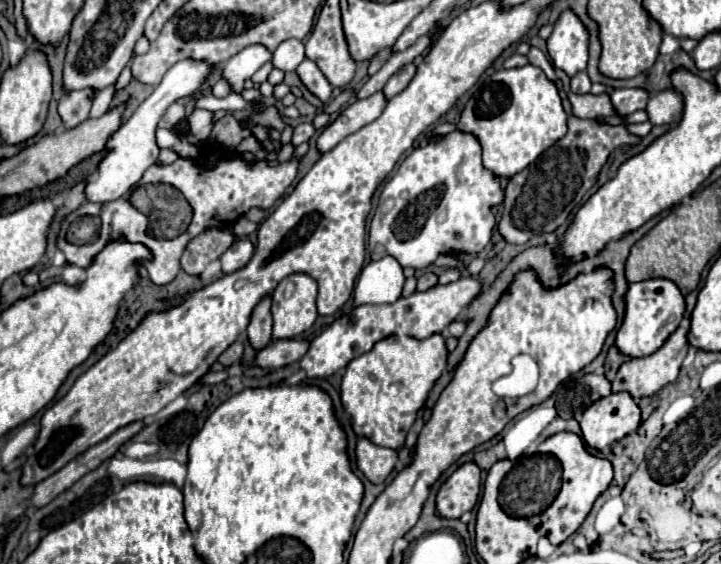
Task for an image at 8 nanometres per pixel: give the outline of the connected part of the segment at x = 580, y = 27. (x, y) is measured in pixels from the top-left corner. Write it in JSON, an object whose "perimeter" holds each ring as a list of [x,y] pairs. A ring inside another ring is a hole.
{"perimeter":[[[566,10],[554,24],[554,32],[548,38],[548,56],[552,64],[564,70],[570,78],[586,70],[588,30],[570,10]]]}

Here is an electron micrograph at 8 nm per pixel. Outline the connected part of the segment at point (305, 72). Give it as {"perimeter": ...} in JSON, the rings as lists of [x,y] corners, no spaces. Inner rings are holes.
{"perimeter":[[[304,60],[300,62],[300,66],[296,68],[296,74],[300,76],[302,84],[320,100],[320,102],[328,102],[328,98],[332,96],[332,86],[328,84],[326,76],[320,72],[320,68],[312,62],[312,60]]]}

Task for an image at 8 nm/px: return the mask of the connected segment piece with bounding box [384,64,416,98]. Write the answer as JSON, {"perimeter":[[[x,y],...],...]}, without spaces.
{"perimeter":[[[406,64],[404,68],[400,68],[400,70],[388,80],[388,84],[384,86],[384,94],[386,94],[388,98],[394,98],[396,94],[400,94],[400,92],[408,86],[408,82],[412,80],[414,74],[416,74],[416,66],[414,66],[414,64]]]}

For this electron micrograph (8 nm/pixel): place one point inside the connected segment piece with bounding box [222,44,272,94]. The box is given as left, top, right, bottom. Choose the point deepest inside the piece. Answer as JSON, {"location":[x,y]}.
{"location":[240,67]}

